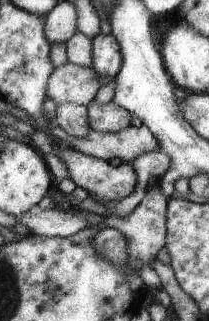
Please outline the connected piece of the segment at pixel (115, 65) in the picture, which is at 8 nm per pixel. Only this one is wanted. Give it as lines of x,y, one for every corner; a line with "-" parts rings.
99,32
92,39
93,69
99,77
115,77
122,70
122,45
113,34

